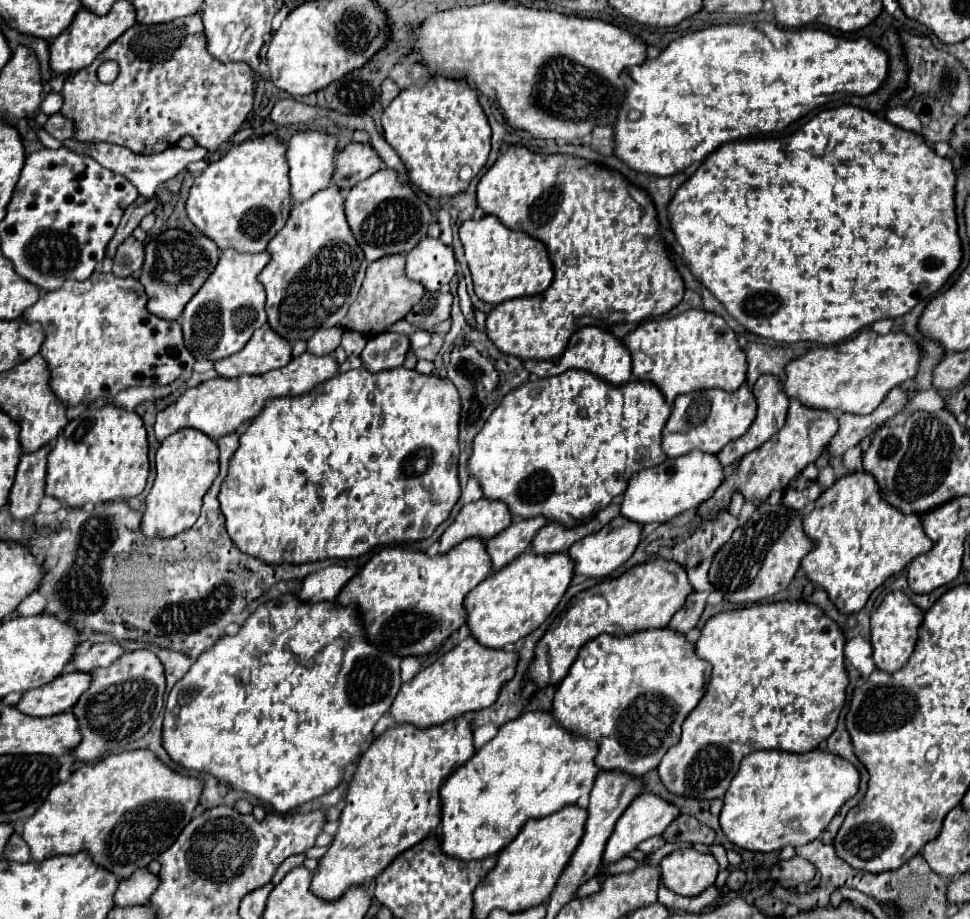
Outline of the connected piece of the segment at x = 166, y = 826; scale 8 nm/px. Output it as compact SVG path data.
M150 750L110 754L94 764L84 764L72 772L70 780L56 784L44 804L34 812L34 816L26 820L22 838L28 844L34 862L42 862L58 854L86 852L94 864L124 880L130 878L130 874L134 874L138 868L146 868L164 850L168 850L182 828L192 820L200 792L202 784L198 780L172 772Z

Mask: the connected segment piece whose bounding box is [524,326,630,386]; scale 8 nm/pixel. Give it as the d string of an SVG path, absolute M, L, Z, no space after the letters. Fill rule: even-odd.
M586 326L578 332L574 332L566 346L566 352L558 360L540 360L540 362L528 360L528 362L524 362L524 366L538 378L558 376L566 370L588 370L594 376L598 376L604 382L610 382L614 386L622 386L630 380L630 354L626 354L626 346L622 346L622 340L618 340L612 332L600 330L594 326Z

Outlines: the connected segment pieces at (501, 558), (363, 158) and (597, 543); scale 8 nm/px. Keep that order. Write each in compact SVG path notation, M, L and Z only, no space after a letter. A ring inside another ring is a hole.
M534 518L534 522L518 520L516 524L510 524L506 530L490 538L486 542L486 550L492 560L492 572L498 572L508 562L512 562L522 552L526 552L534 534L542 528L542 524L546 522L538 522L538 518Z
M350 142L342 152L338 152L334 162L332 184L340 188L342 194L352 190L360 180L366 180L374 172L382 168L382 160L374 154L370 144L354 144Z
M618 516L610 524L606 524L602 530L582 538L568 550L568 556L574 562L574 574L586 576L586 578L604 578L612 574L634 554L636 546L640 544L640 532L642 532L642 526L634 526L634 522L626 522L626 518Z

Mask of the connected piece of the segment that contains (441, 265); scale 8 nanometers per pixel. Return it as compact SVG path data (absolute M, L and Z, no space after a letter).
M424 238L406 254L406 278L420 282L426 290L446 290L456 274L454 252L440 240Z

